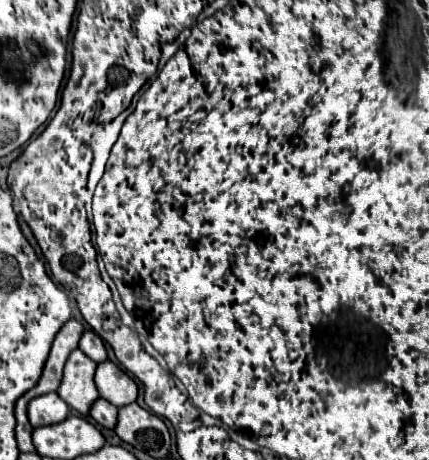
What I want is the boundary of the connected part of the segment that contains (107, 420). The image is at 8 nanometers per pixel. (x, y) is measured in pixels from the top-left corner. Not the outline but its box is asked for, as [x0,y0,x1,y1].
[89,399,117,429]

